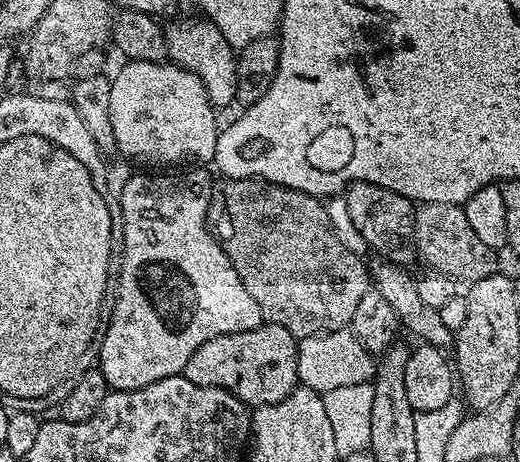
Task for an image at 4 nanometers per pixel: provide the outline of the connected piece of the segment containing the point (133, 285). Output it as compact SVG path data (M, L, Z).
M185 169L182 175L133 175L121 187L121 215L119 211L119 255L121 251L121 280L116 280L115 291L117 287L117 300L113 303L113 312L108 312L107 322L103 327L103 334L99 339L99 347L101 343L101 363L99 369L103 373L103 377L107 381L107 385L114 391L134 391L135 389L143 389L147 385L155 385L155 381L163 381L172 375L180 375L184 372L187 361L191 357L191 353L195 353L195 349L199 349L199 345L203 345L203 341L211 341L211 337L219 337L223 333L239 333L240 331L253 331L261 326L263 320L261 318L261 310L259 305L255 305L255 301L251 298L251 293L247 293L247 288L243 286L243 281L239 281L239 273L235 273L235 265L231 265L231 261L227 257L227 253L221 248L221 244L217 242L217 236L213 234L209 225L209 203L213 199L215 190L215 179L208 175L205 169Z

